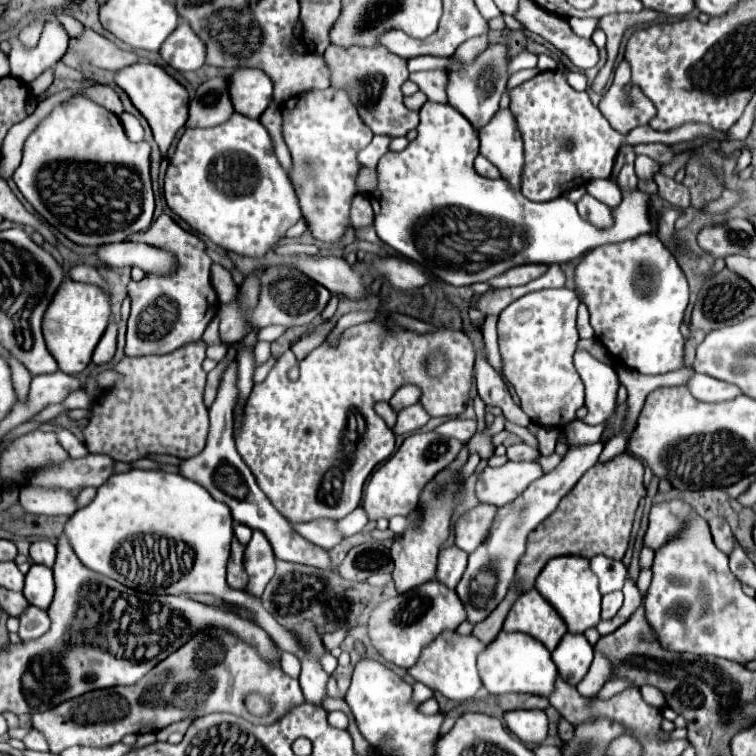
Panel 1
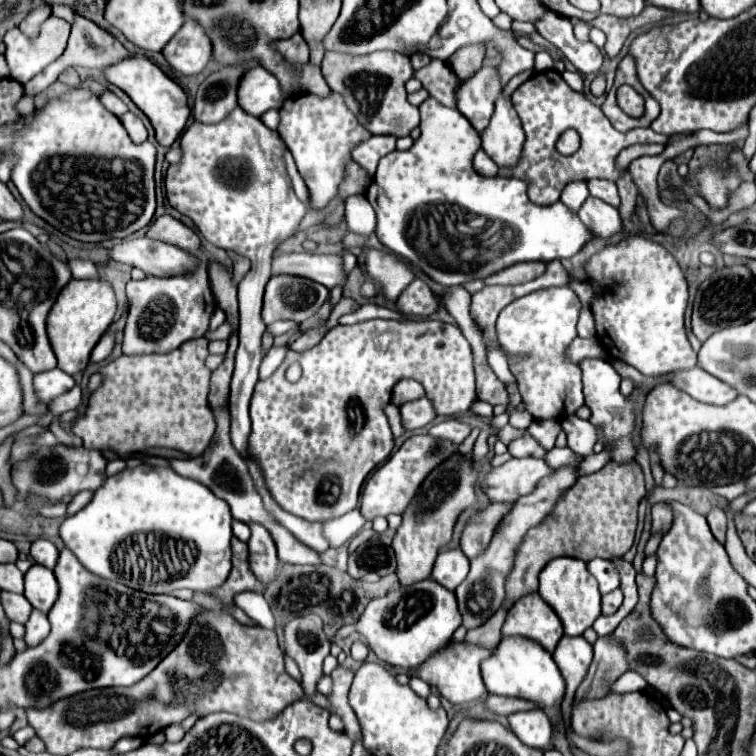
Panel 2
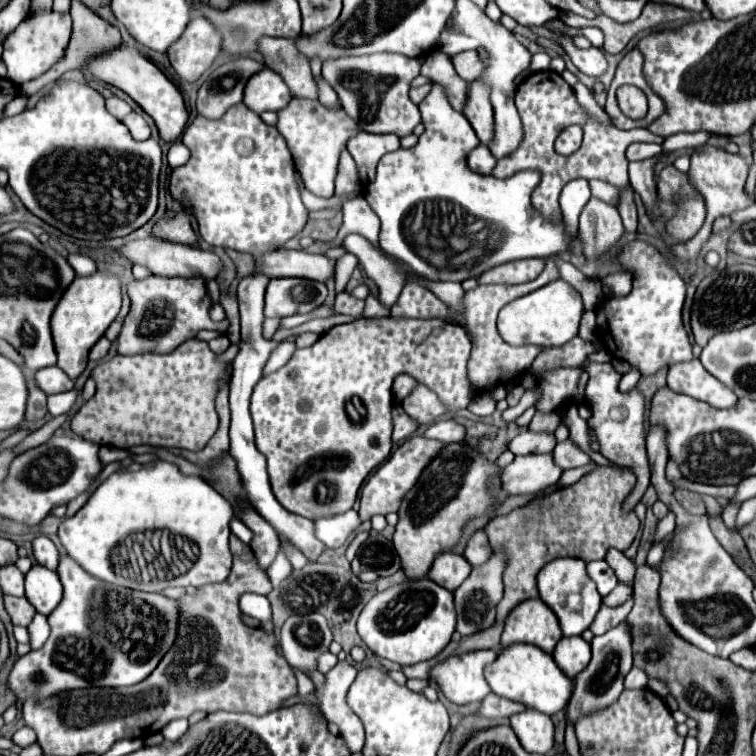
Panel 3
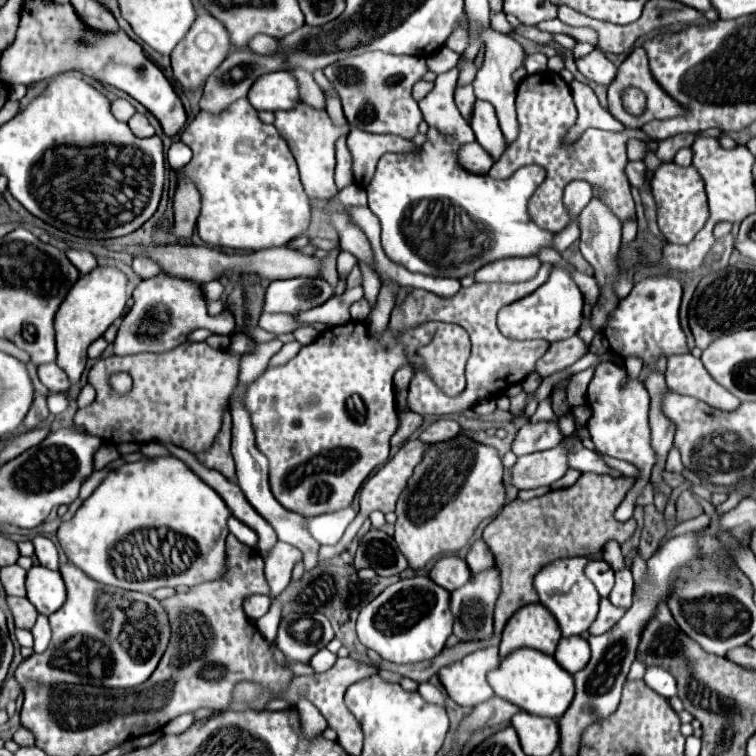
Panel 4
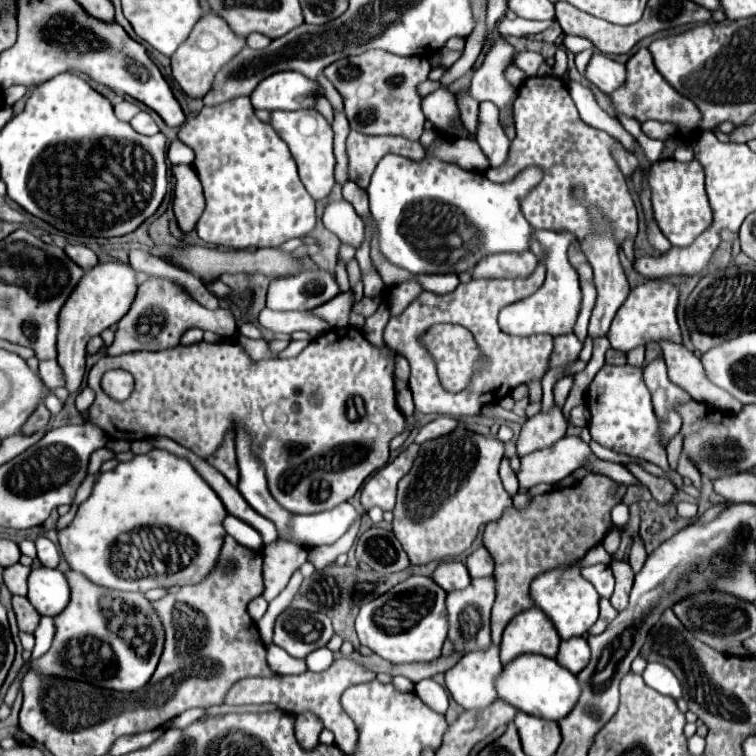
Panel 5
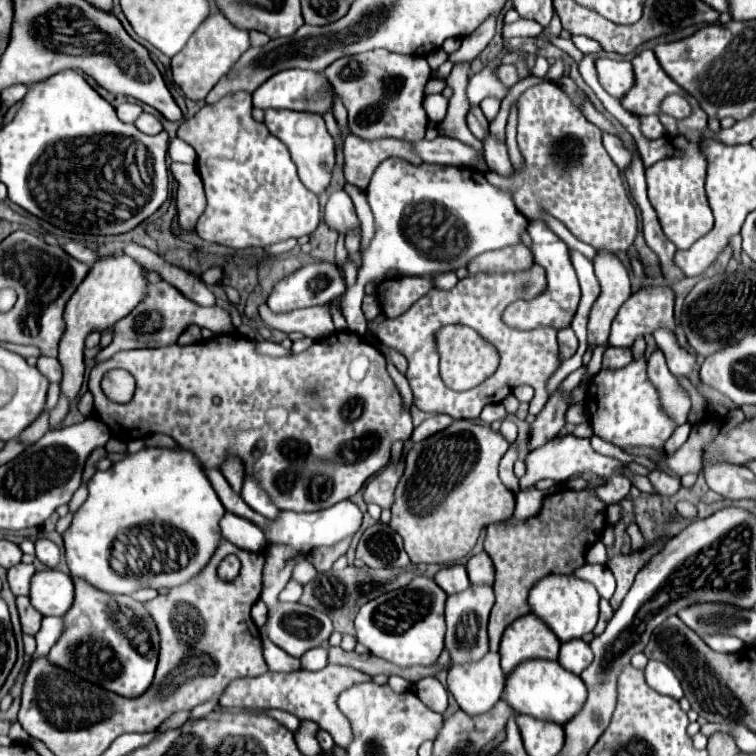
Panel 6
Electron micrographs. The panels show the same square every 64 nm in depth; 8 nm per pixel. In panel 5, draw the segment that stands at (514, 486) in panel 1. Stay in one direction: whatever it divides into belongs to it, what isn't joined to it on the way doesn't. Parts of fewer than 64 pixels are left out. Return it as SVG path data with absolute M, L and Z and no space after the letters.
M564 436L554 446L536 450L520 458L518 484L520 490L528 490L536 484L556 484L574 470L578 470L588 458L590 448L578 436Z

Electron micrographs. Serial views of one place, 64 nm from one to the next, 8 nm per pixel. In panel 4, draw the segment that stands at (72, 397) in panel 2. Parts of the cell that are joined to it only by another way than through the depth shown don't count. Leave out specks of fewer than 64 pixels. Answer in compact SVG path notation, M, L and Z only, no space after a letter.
M60 392L60 394L48 394L48 408L50 412L56 416L60 412L64 412L68 408L70 402L70 394L68 392Z

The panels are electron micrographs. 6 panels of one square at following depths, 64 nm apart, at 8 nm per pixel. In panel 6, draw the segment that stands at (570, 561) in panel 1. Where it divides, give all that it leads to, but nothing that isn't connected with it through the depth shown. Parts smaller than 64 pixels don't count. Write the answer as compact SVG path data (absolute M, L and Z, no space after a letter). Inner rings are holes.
M600 540L588 550L586 562L606 562L606 546ZM544 576L534 584L530 590L530 606L536 616L540 616L550 630L560 638L560 642L568 642L574 638L582 638L584 634L590 634L598 622L598 592L592 584L576 578L576 576Z

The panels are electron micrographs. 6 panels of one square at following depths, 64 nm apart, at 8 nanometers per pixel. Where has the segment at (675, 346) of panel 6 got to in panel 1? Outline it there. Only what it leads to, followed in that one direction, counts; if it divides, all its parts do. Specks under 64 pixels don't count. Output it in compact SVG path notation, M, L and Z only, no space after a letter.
M694 374L694 378L688 382L688 388L702 402L724 402L742 394L740 388L736 388L734 384L720 382L706 374Z

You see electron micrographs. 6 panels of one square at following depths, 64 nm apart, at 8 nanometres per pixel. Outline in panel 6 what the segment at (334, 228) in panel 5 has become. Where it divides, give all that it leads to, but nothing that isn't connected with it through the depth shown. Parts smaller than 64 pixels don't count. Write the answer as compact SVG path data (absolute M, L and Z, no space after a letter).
M344 190L334 192L330 196L330 200L324 208L324 222L342 236L360 228L360 220L354 212L354 204Z

